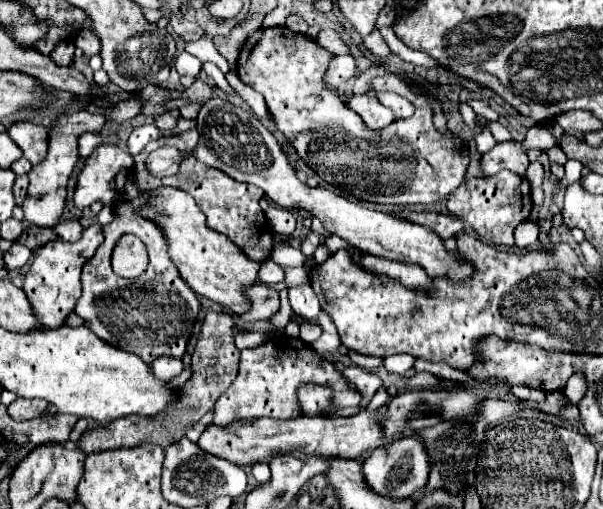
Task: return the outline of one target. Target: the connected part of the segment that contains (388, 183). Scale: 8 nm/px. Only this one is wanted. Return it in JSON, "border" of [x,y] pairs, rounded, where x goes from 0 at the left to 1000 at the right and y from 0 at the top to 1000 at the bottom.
{"border":[[[451,53],[425,61],[405,84],[391,143],[408,167],[434,183],[458,253],[488,285],[498,312],[521,336],[544,336],[527,344],[570,383],[614,399],[706,403],[753,375],[776,336],[776,285],[753,257],[726,257],[720,250],[720,218],[710,198],[720,187],[710,179],[690,187],[670,151],[657,143],[624,151],[614,163],[617,175],[653,179],[673,191],[690,206],[690,222],[683,234],[657,234],[630,261],[617,257],[570,202],[564,179],[537,159],[551,116],[554,108],[531,92],[527,81],[484,65],[474,53]]]}

